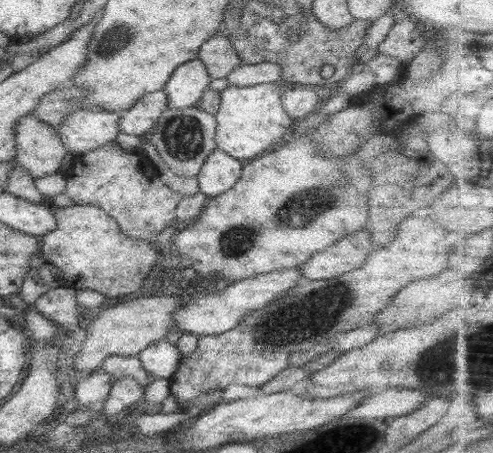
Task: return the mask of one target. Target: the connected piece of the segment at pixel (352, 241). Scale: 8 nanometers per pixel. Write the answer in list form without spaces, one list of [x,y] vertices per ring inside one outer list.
[[[358,230],[340,238],[336,244],[328,246],[326,250],[312,254],[312,258],[300,266],[302,277],[308,280],[326,280],[340,274],[346,274],[358,268],[370,250],[368,232]]]

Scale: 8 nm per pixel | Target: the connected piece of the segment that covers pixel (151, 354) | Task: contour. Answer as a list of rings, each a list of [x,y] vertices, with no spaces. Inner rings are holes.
[[[165,340],[153,344],[150,350],[137,354],[144,370],[155,378],[170,379],[180,366],[181,352]]]

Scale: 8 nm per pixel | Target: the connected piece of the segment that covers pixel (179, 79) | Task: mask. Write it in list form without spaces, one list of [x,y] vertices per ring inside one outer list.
[[[199,58],[176,67],[163,88],[168,96],[168,109],[198,107],[200,97],[211,80],[206,66]]]

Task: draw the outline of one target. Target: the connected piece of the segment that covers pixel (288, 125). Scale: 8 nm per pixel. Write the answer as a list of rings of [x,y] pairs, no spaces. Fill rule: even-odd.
[[[277,82],[256,86],[228,86],[220,91],[220,106],[215,114],[218,125],[214,137],[218,149],[243,162],[270,152],[272,150],[270,146],[287,138],[293,128],[297,127],[298,122],[282,108],[284,87],[286,84]]]

